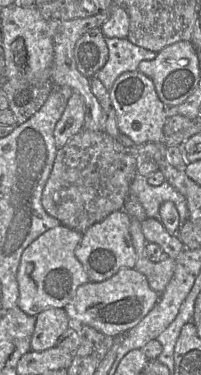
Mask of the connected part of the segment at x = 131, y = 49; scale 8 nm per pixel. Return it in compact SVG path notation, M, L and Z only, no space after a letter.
M105 37L109 49L106 64L95 74L107 90L125 72L136 71L140 62L153 60L157 53L131 43L127 38Z

